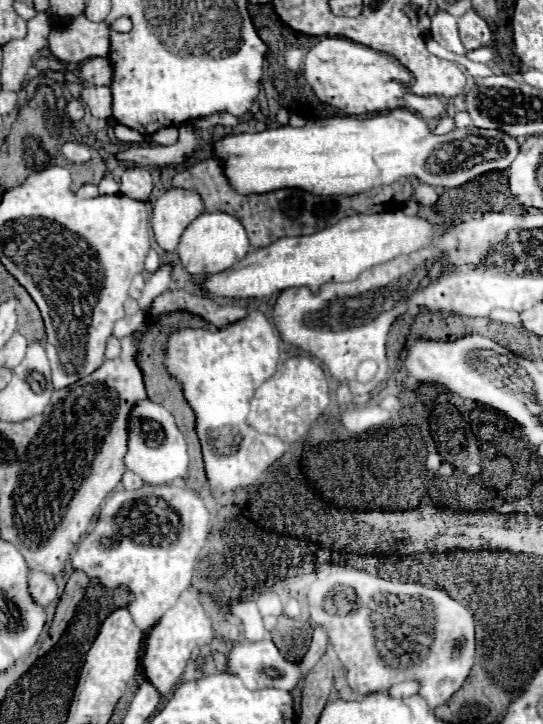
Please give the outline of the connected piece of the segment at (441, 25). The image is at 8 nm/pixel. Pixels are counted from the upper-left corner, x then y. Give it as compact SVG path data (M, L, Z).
M438 11L438 13L432 17L430 35L432 35L442 47L446 47L448 51L452 51L452 53L456 53L456 55L466 55L466 49L464 49L464 45L460 43L456 17L452 17L452 15L444 13L444 11Z

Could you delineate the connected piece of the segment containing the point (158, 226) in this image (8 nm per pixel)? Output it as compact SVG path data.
M174 187L168 189L156 199L152 209L152 229L156 243L166 253L176 251L180 235L200 213L204 213L204 205L196 191Z

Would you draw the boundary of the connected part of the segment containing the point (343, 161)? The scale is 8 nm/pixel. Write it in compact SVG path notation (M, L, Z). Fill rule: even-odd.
M392 109L370 117L326 117L304 127L284 125L262 133L228 135L214 145L214 153L226 161L226 177L242 195L298 187L330 197L358 195L412 175L434 187L460 187L490 171L510 169L518 147L520 143L500 129L466 127L436 135L416 113Z

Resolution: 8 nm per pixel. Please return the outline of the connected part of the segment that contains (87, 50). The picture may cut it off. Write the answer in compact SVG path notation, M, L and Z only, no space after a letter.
M78 15L68 25L54 25L48 35L48 49L54 57L68 63L82 63L90 57L108 57L110 27Z

